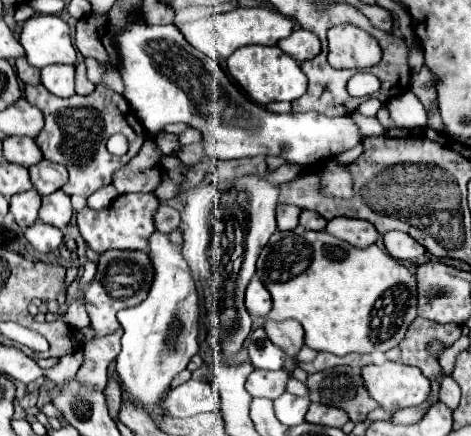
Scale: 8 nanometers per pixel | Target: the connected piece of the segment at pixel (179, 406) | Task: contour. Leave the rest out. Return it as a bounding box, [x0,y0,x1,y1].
[160,379,221,418]

